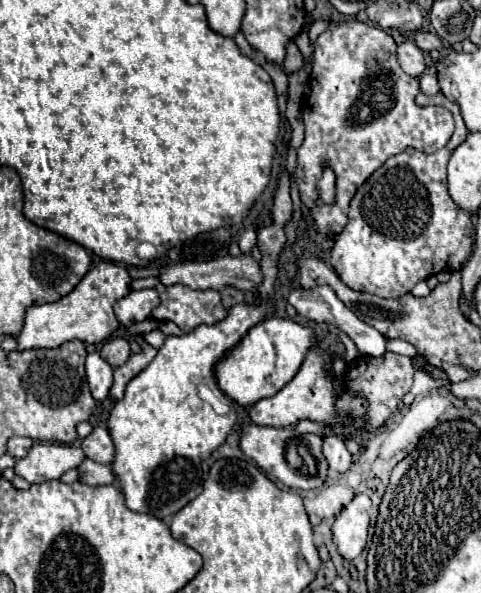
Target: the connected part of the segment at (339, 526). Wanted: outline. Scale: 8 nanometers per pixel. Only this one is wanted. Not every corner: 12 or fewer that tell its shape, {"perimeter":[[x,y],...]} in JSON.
{"perimeter":[[356,495],[336,517],[340,555],[356,559],[368,541],[370,497]]}

